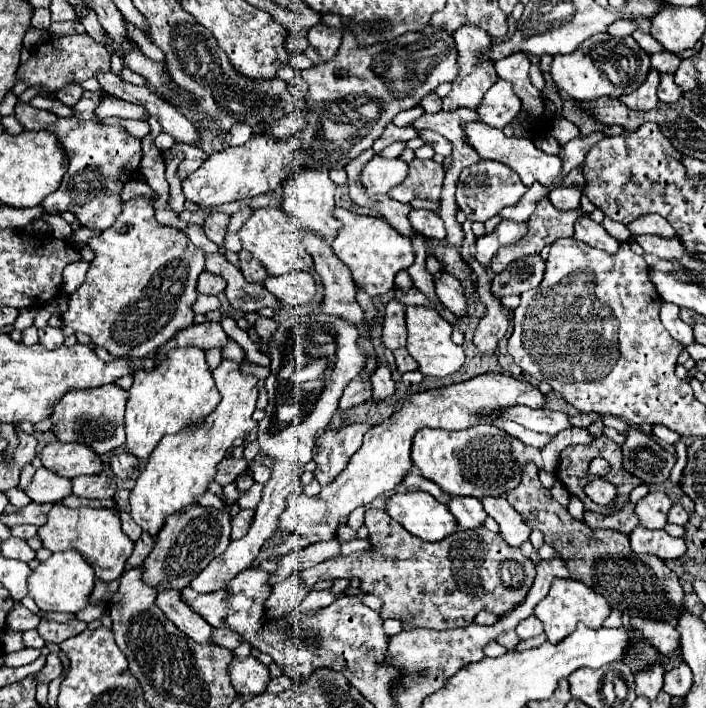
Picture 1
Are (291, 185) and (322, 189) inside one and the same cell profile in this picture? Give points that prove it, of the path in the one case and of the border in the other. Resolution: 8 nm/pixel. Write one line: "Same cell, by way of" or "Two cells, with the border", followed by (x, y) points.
Same cell, by way of (306, 193)

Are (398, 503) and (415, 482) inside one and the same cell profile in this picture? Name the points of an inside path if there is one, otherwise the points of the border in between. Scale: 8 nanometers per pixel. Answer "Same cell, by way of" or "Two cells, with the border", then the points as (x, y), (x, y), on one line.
Two cells, with the border (395, 492), (422, 490), (422, 492), (429, 492), (442, 504), (448, 505)

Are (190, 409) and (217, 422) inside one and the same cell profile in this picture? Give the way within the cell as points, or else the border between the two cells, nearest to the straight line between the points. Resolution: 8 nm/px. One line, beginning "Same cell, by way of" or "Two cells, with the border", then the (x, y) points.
Two cells, with the border (163, 438), (166, 435), (179, 434), (179, 432), (197, 429), (205, 425), (205, 420), (211, 412), (215, 411), (220, 402), (220, 394), (213, 376)

